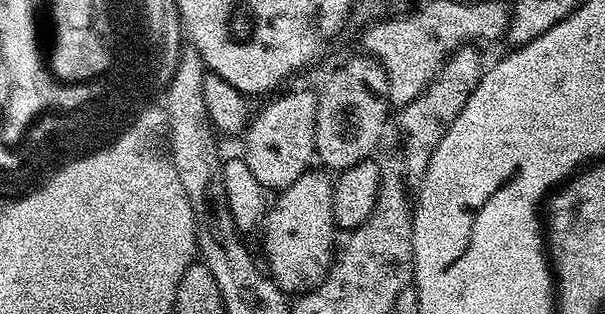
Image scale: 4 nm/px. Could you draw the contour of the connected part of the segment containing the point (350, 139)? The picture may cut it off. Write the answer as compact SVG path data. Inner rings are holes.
M363 53L328 77L319 95L315 130L315 153L318 162L324 163L320 163L324 168L338 173L376 154L375 146L387 123L388 93L389 81L385 69L376 59Z

